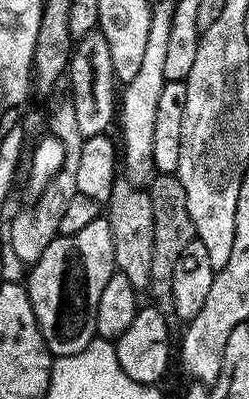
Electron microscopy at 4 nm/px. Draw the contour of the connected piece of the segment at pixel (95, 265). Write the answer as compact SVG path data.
M104 215L82 227L82 231L74 231L74 235L56 236L50 247L42 251L42 259L27 270L26 288L30 303L34 307L42 339L53 358L74 355L94 340L98 298L114 272L114 239L110 235L108 218Z

